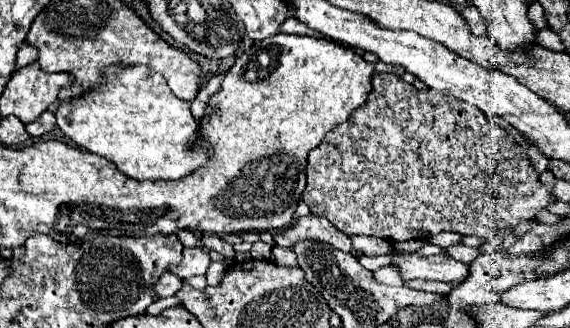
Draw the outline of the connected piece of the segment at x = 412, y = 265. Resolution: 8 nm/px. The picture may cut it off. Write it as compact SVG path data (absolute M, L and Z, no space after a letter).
M390 251L390 265L400 271L404 281L408 279L430 279L430 281L464 281L468 277L468 265L454 261L452 257L434 255L420 257L416 253L400 255Z

